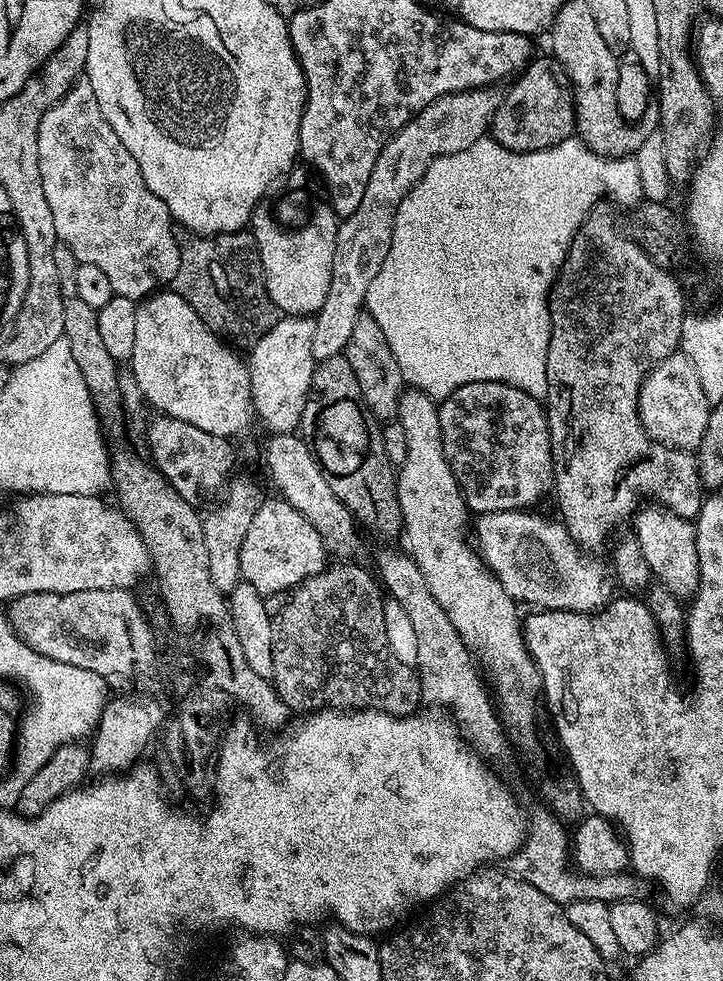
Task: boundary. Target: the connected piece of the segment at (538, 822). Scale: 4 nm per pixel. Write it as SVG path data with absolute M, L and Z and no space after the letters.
M551 811L540 812L533 815L530 820L528 839L524 841L524 847L516 853L514 863L515 871L520 879L527 880L542 894L546 894L551 900L561 906L567 906L574 900L605 900L615 902L635 897L637 881L628 874L615 875L585 875L579 871L564 868L560 860L569 859L570 836L560 829L561 821Z

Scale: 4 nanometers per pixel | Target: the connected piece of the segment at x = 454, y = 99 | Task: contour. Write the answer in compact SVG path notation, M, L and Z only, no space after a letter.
M495 87L468 88L464 92L451 92L434 102L430 102L425 108L413 116L406 126L402 126L392 137L385 142L382 154L378 154L378 162L374 162L374 170L370 170L370 182L362 190L362 202L358 202L358 210L354 214L343 217L336 229L336 245L334 246L334 263L331 267L330 287L319 311L314 316L312 332L312 354L316 362L326 358L341 355L348 347L351 334L354 332L354 324L362 315L364 300L369 292L370 284L380 273L382 262L386 262L386 254L390 250L390 242L394 234L394 222L396 211L406 198L406 194L422 174L429 161L446 154L458 154L466 150L466 146L474 146L474 142L485 139L489 131L492 116L498 110L502 96Z

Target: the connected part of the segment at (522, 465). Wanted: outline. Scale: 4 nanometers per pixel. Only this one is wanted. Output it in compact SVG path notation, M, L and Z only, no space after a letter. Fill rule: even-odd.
M470 382L439 401L440 429L446 462L473 513L528 510L553 491L556 469L552 462L552 439L545 405L529 392L502 382Z

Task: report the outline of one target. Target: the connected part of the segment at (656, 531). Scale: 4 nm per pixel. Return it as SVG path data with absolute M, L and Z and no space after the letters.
M652 502L649 508L643 508L635 513L634 535L641 544L642 554L650 566L653 577L656 577L659 583L665 584L674 595L681 598L691 597L700 581L695 523L669 512L656 502Z

